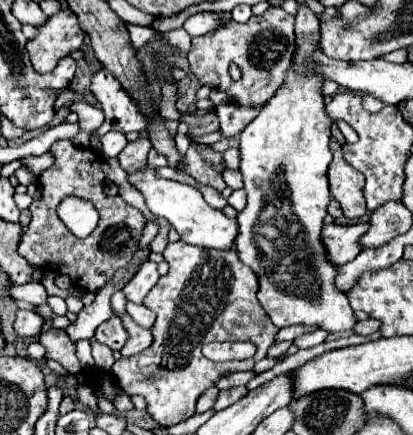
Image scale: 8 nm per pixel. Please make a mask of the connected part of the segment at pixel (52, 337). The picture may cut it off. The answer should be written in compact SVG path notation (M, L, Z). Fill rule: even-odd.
M51 329L43 333L43 345L47 349L45 353L47 361L53 359L61 363L61 367L73 375L81 371L81 363L75 355L75 345L69 343L69 339L65 339L65 329Z

